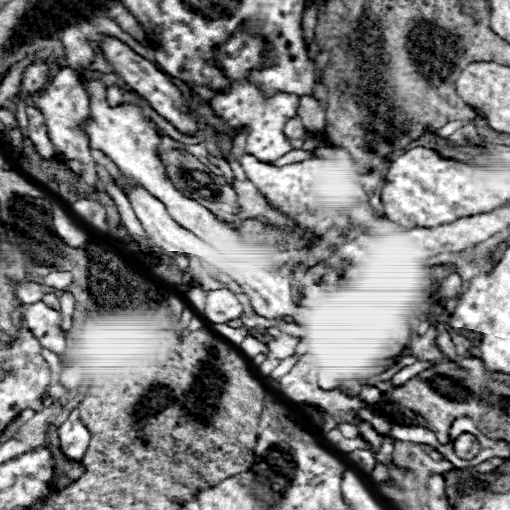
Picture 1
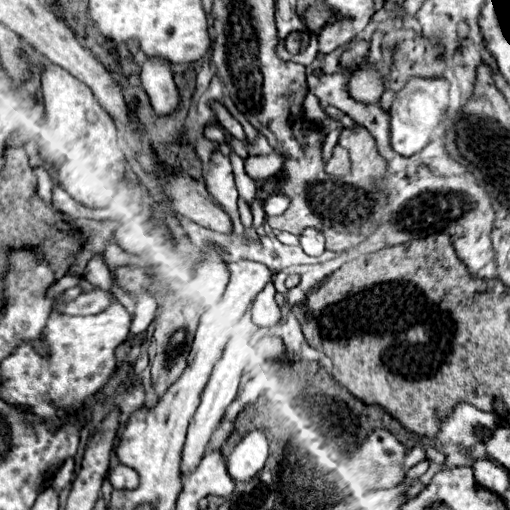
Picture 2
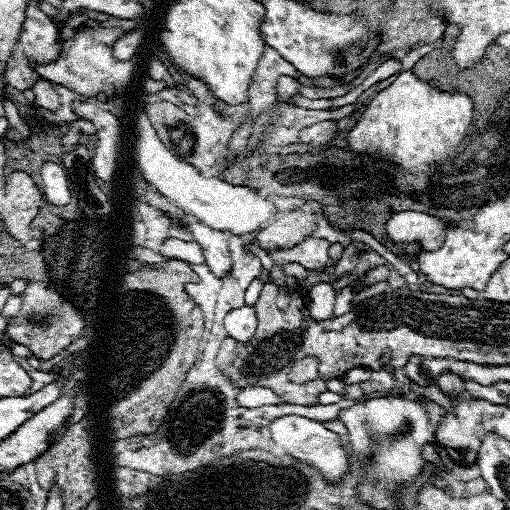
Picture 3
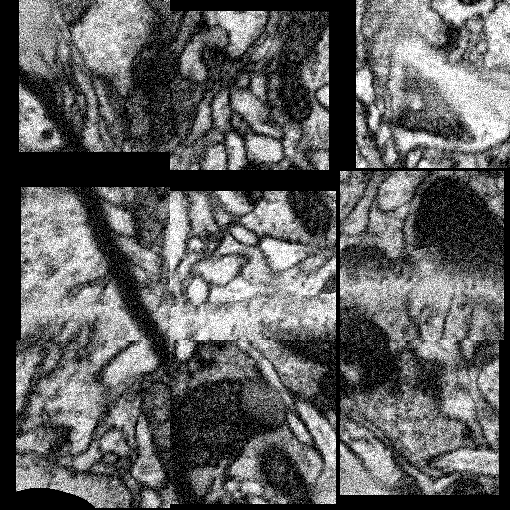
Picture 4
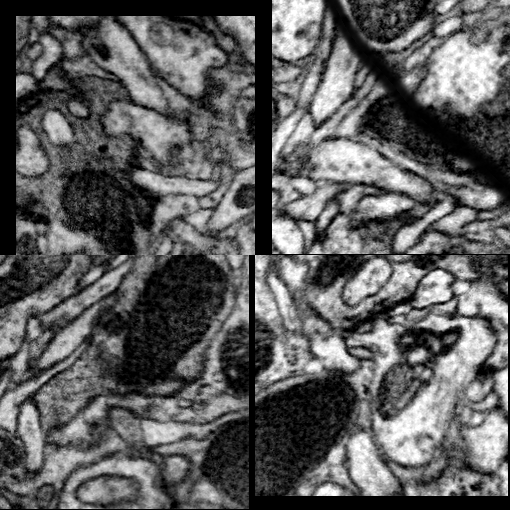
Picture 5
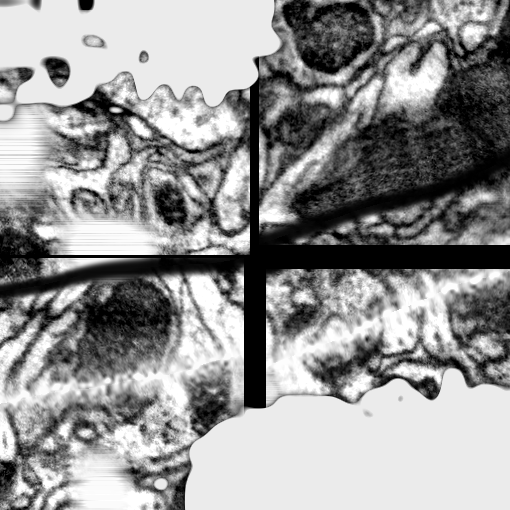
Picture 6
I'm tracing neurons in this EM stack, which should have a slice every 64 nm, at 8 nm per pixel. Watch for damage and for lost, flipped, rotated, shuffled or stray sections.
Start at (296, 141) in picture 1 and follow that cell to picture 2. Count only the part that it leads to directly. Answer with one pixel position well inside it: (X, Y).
(92, 301)

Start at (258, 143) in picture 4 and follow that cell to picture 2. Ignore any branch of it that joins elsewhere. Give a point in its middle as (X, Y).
(257, 167)

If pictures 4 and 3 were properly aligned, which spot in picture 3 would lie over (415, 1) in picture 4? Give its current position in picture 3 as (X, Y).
(486, 412)

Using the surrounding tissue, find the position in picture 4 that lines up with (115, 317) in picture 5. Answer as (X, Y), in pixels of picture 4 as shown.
(326, 385)

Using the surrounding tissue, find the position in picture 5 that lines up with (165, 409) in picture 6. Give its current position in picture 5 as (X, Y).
(198, 377)

